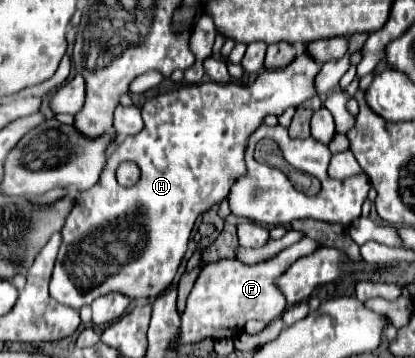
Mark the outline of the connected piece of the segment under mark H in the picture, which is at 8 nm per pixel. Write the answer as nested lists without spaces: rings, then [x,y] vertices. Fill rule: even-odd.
[[[301,53],[285,69],[261,73],[253,85],[203,81],[149,99],[141,107],[143,129],[117,147],[107,159],[99,181],[77,197],[67,215],[61,231],[63,243],[49,281],[49,295],[63,305],[81,309],[109,293],[121,293],[129,299],[155,299],[165,293],[187,251],[189,235],[199,213],[203,215],[219,205],[227,197],[233,179],[247,175],[243,151],[249,135],[263,125],[267,115],[279,117],[287,107],[297,107],[319,95],[315,89],[315,77],[320,69],[319,63]],[[121,161],[135,161],[141,167],[141,179],[137,185],[121,187],[117,183],[115,165]]]

